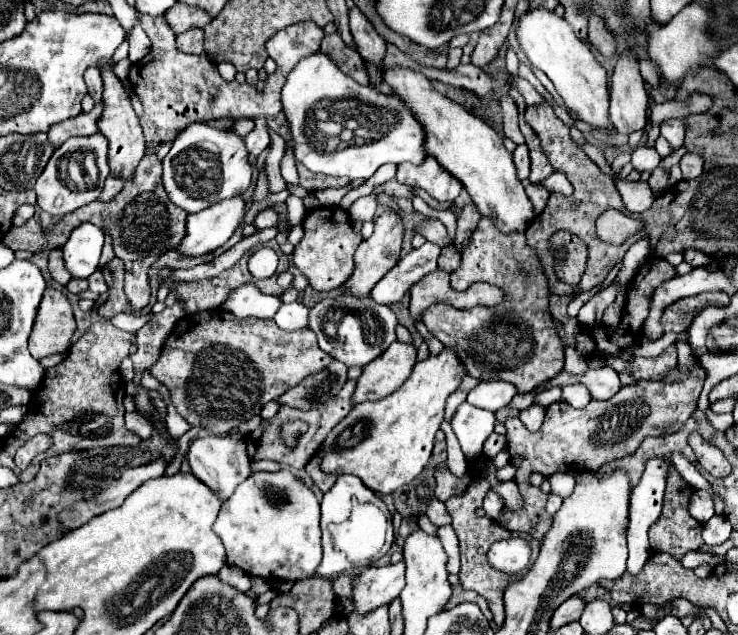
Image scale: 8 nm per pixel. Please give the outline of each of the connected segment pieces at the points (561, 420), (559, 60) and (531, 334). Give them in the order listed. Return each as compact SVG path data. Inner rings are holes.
M697 361L693 371L675 367L661 381L639 381L633 387L619 389L619 393L607 401L591 401L585 409L575 409L563 401L553 403L547 407L541 429L535 433L529 433L519 419L507 419L505 437L509 445L509 459L517 469L515 481L523 497L523 509L503 509L497 523L507 531L523 531L533 539L543 539L551 523L545 509L548 494L536 492L539 502L531 501L534 495L529 481L531 473L551 475L555 471L595 471L605 463L633 455L645 437L675 433L689 419L689 415L697 409L703 383L705 369L701 369Z
M527 9L515 27L515 35L521 51L527 55L529 63L541 69L555 85L557 93L563 97L569 111L575 111L581 121L591 123L593 127L611 127L609 121L609 89L607 73L603 65L591 53L591 47L577 39L571 25L549 9Z
M481 219L477 229L473 231L467 247L461 253L461 265L457 271L451 273L451 289L467 289L475 281L495 283L503 289L503 303L495 307L473 307L467 311L459 311L447 303L437 303L425 309L423 323L427 325L429 333L433 333L445 347L453 349L469 375L479 381L509 381L517 387L517 393L533 391L537 385L553 379L557 373L563 371L563 345L555 331L551 313L549 313L549 289L547 277L543 273L541 261L537 253L527 245L525 233L511 233L503 235L495 229L491 219Z

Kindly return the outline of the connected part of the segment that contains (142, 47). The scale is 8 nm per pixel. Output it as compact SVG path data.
M136 8L137 21L135 27L133 27L129 37L129 55L128 59L131 63L138 63L141 59L146 56L151 48L150 39L147 37L146 33L143 31L141 27L141 17L142 13L140 13Z

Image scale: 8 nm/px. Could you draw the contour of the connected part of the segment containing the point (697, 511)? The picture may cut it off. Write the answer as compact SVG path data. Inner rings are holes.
M693 489L691 497L689 497L689 513L699 523L707 523L715 515L711 495L707 491L703 491L703 489Z

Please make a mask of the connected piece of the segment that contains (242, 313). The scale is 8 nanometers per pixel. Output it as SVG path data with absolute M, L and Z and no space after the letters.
M243 283L237 289L233 289L227 299L221 303L221 309L237 315L239 319L247 317L273 317L275 309L279 309L281 299L273 295L261 293L255 283Z

